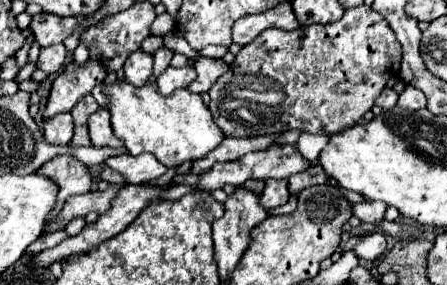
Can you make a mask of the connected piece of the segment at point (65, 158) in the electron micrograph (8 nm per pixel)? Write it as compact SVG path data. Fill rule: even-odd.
M61 154L61 156L51 158L37 172L41 176L45 176L45 178L51 178L61 188L59 196L57 196L55 210L51 210L51 214L47 216L47 224L57 218L63 202L69 196L91 192L91 174L89 174L89 168L83 162L79 162L75 156L71 156L71 154Z

